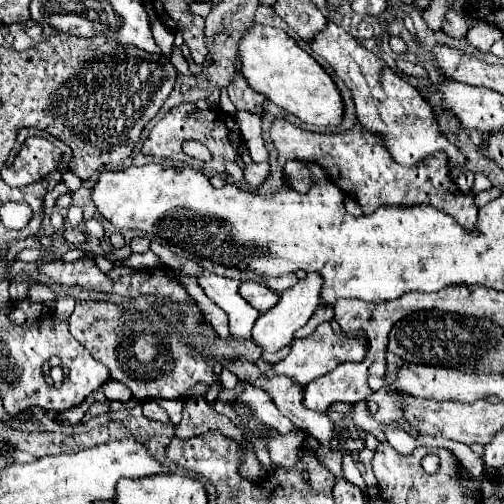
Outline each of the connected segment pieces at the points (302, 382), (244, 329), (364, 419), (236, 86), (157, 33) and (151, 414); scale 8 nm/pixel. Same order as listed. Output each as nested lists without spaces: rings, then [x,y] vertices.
[[[324,322],[308,338],[302,338],[302,340],[296,338],[292,342],[290,354],[284,360],[272,364],[272,370],[276,374],[284,374],[284,376],[292,378],[294,382],[298,382],[298,386],[306,386],[308,382],[312,382],[312,380],[332,372],[336,366],[340,366],[344,362],[358,362],[358,360],[362,360],[366,350],[368,350],[368,344],[364,340],[354,340],[354,338],[344,338],[344,334],[334,334],[330,322]]]
[[[204,272],[198,278],[198,284],[206,292],[206,296],[228,314],[230,334],[238,340],[250,340],[250,330],[258,318],[258,310],[252,310],[250,304],[240,296],[240,280]]]
[[[358,402],[358,404],[354,404],[354,408],[352,408],[352,412],[348,412],[348,416],[354,420],[354,424],[356,424],[358,428],[362,428],[364,432],[374,434],[378,442],[386,442],[384,424],[380,424],[378,420],[372,418],[372,414],[370,414],[366,402]]]
[[[236,74],[234,82],[228,88],[228,94],[230,94],[230,100],[236,106],[236,110],[248,110],[262,118],[266,98],[262,94],[258,94],[256,90],[252,90],[248,86],[248,82],[242,78],[242,74]]]
[[[156,18],[150,22],[150,30],[152,30],[152,36],[154,36],[158,48],[162,50],[162,54],[170,56],[170,50],[172,50],[172,44],[174,44],[172,32],[166,30],[166,26],[162,26],[162,22],[158,22]]]
[[[146,400],[146,402],[142,404],[142,412],[144,412],[144,416],[150,418],[150,420],[158,420],[158,422],[168,422],[168,420],[170,420],[168,414],[166,414],[166,410],[160,408],[158,402],[154,402],[154,400]]]

